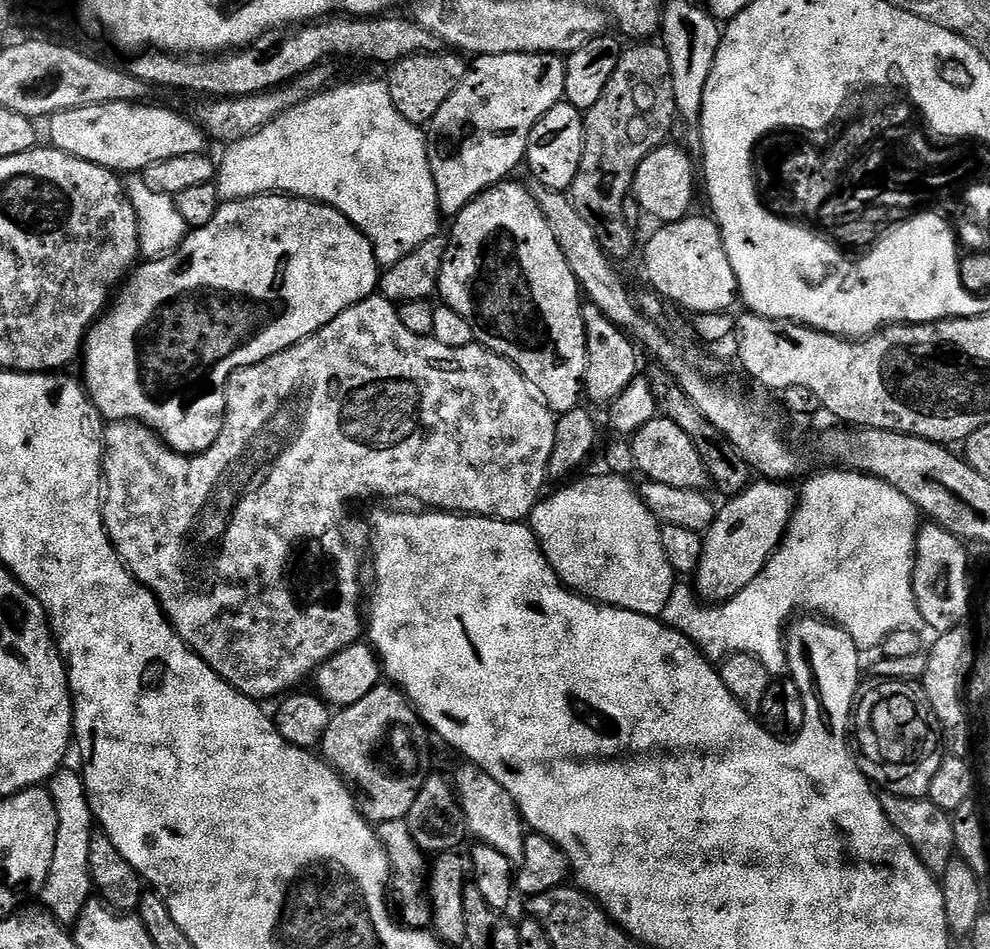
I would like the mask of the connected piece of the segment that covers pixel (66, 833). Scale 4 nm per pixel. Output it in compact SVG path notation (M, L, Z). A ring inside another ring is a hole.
M60 767L46 785L58 810L58 830L54 842L54 862L50 862L50 874L46 874L44 889L38 893L38 900L59 924L72 926L94 896L90 868L90 840L94 831L94 817L83 775L77 769L75 772L68 767Z

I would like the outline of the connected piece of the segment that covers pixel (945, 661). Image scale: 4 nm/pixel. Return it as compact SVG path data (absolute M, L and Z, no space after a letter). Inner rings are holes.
M967 626L952 628L949 632L939 633L936 641L931 641L927 649L926 670L922 677L922 691L928 705L932 707L932 714L936 723L943 729L942 736L946 741L946 748L953 756L967 757L968 732L964 729L964 723L968 716L964 713L964 704L960 701L960 695L964 692L964 683L974 672L974 648L972 652L972 632Z

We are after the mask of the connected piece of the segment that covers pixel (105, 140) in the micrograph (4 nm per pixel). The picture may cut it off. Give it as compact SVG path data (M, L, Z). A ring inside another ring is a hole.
M110 102L56 112L47 121L51 147L117 174L140 174L154 166L154 162L166 162L166 158L205 154L206 133L193 117L191 120L172 108L151 108L150 105L148 102Z

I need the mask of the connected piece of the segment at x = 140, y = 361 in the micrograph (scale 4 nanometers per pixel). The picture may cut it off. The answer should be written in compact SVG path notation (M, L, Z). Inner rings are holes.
M283 194L251 196L245 200L221 203L218 214L214 214L214 222L210 222L210 226L191 229L179 249L171 256L149 259L129 275L126 283L119 289L118 295L111 301L110 307L88 332L82 349L82 364L84 360L82 383L105 421L135 420L137 424L146 425L169 448L173 448L180 455L197 456L210 446L214 446L218 434L222 434L224 415L228 405L228 379L238 369L254 366L310 338L315 332L322 330L322 326L334 322L338 314L350 310L350 306L373 295L377 291L381 275L382 269L376 261L371 242L344 215L331 208L329 204L318 204L315 200L302 200L298 196Z

